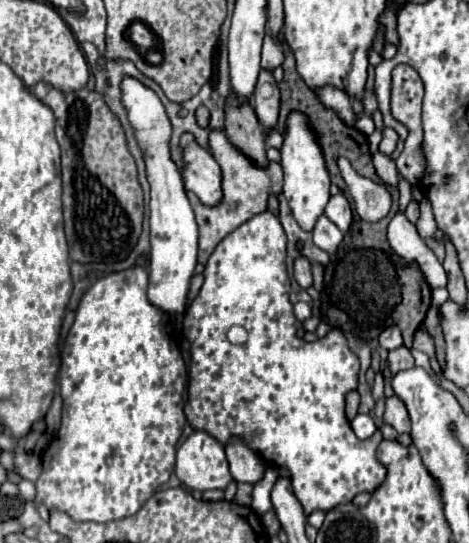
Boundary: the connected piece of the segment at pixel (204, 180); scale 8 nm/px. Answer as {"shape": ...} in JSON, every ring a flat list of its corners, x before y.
{"shape":[[191,132,181,134,179,148,183,152,183,184,187,190,195,192,197,198,213,206,217,200,221,200,221,168,213,160,213,156,197,144,195,136]]}

